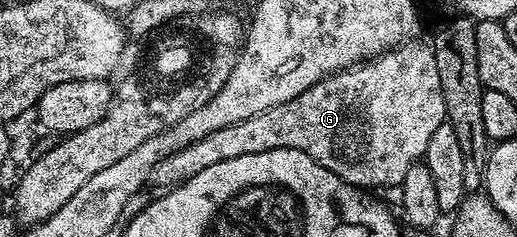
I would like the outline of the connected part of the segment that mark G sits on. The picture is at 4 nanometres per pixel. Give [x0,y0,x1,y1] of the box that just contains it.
[193,44,447,191]

